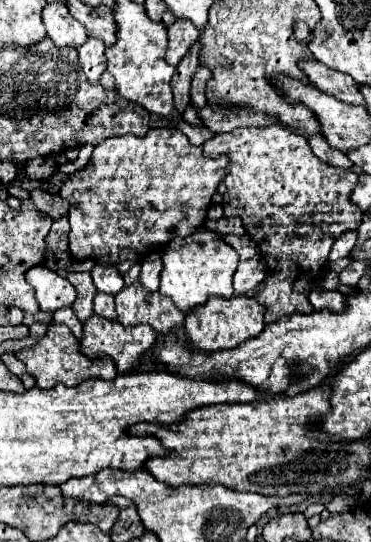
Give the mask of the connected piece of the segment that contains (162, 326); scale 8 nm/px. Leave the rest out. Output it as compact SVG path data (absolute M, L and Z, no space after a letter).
M131 284L115 294L117 322L125 326L149 324L157 334L165 334L183 324L185 314L171 302L171 298L159 292L143 290L143 286Z

